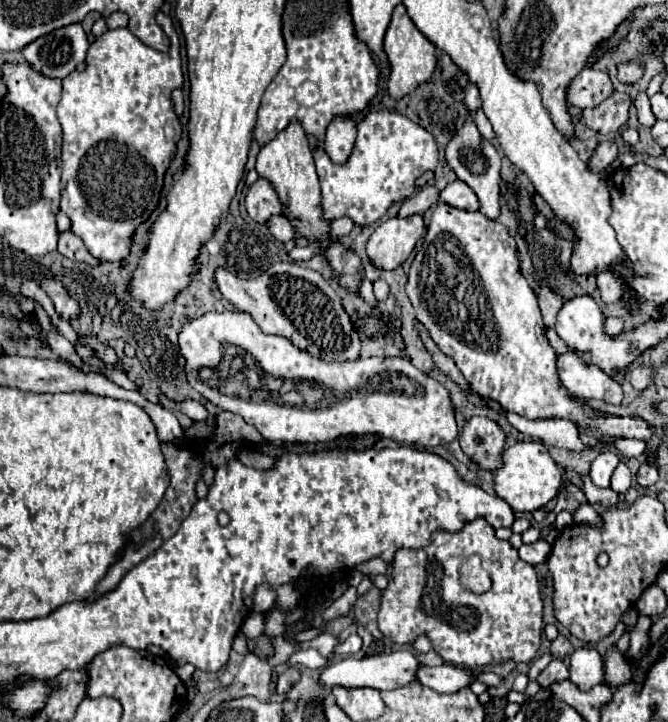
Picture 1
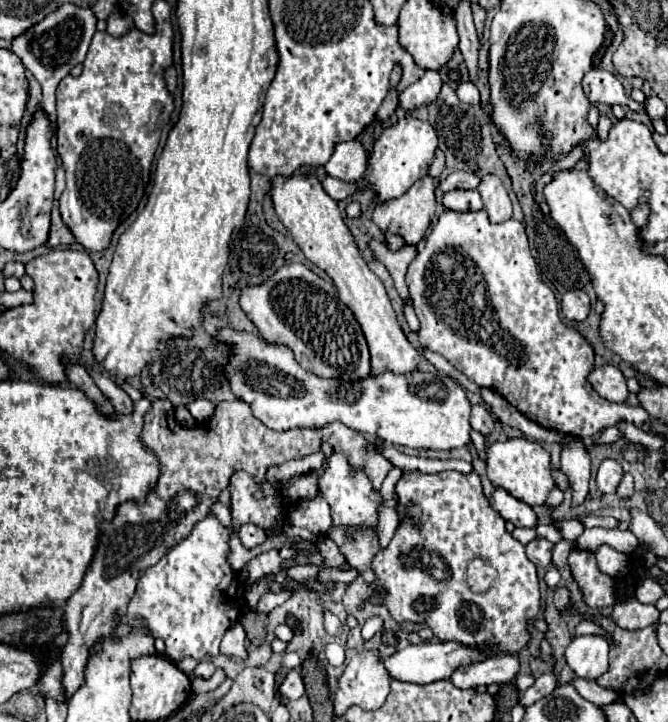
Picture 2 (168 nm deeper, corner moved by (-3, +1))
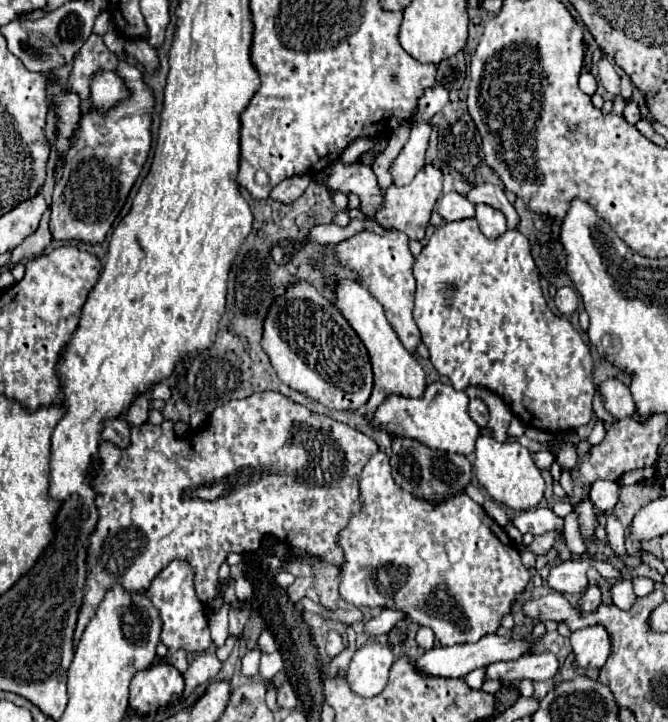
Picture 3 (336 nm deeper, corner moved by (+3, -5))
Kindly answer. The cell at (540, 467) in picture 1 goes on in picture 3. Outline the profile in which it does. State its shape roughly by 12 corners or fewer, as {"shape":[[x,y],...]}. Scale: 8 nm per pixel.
{"shape":[[476,442],[476,478],[512,510],[536,508],[544,478],[518,442]]}

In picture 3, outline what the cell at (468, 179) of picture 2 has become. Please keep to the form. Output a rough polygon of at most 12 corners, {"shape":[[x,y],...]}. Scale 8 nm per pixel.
{"shape":[[478,184],[466,194],[474,204],[484,202],[502,210],[508,228],[516,228],[518,214],[500,186]]}

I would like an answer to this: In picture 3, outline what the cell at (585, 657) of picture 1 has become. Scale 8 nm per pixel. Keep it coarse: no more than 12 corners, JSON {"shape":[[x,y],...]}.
{"shape":[[600,626],[570,636],[578,670],[602,668],[610,638]]}

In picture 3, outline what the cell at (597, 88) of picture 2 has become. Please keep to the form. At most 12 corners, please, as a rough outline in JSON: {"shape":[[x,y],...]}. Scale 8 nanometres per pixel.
{"shape":[[590,72],[580,76],[580,90],[592,96],[596,92],[596,78]]}

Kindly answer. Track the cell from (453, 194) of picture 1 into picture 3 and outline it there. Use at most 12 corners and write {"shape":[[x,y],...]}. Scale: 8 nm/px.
{"shape":[[450,192],[438,200],[444,220],[474,216],[474,204],[462,194]]}

